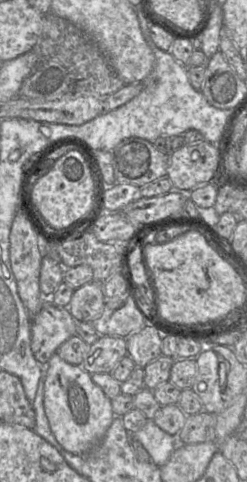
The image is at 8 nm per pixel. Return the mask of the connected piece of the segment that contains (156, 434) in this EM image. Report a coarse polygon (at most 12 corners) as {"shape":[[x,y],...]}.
{"shape":[[153,420],[130,433],[164,466],[180,439],[160,429]]}

